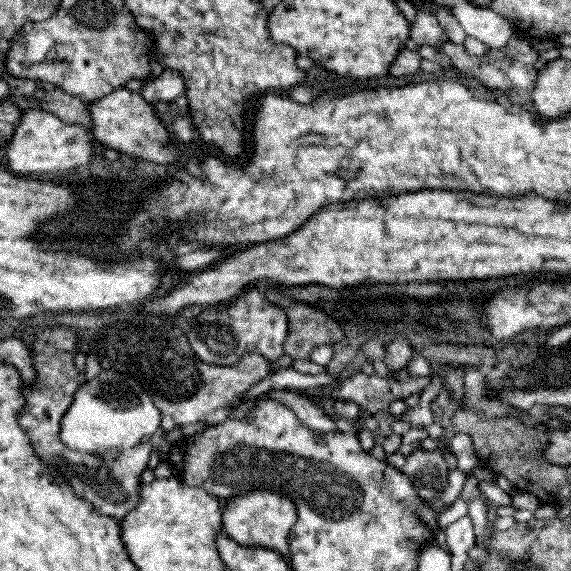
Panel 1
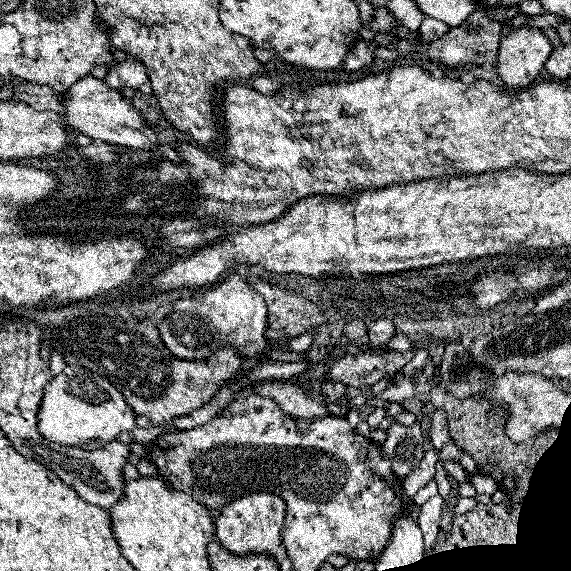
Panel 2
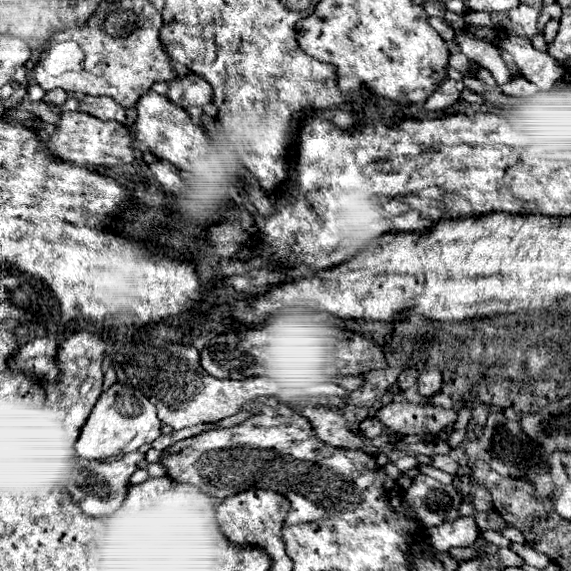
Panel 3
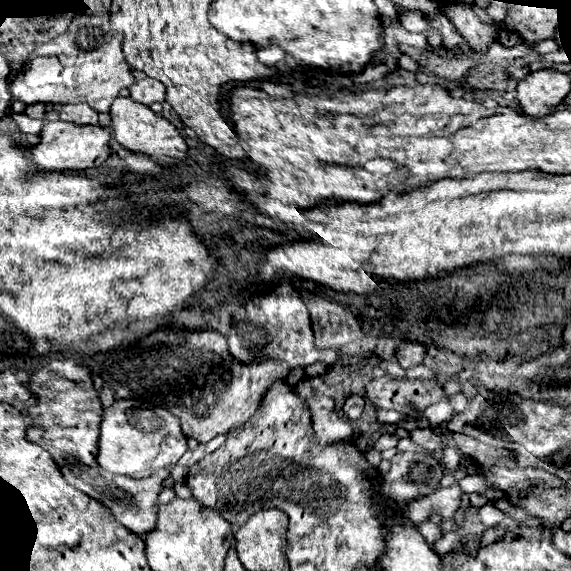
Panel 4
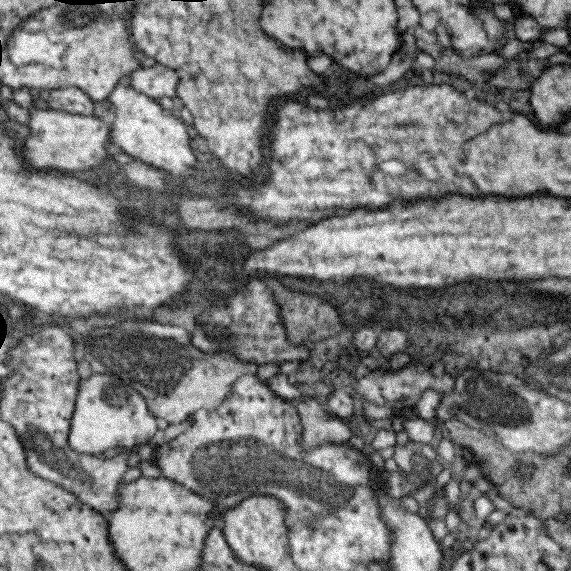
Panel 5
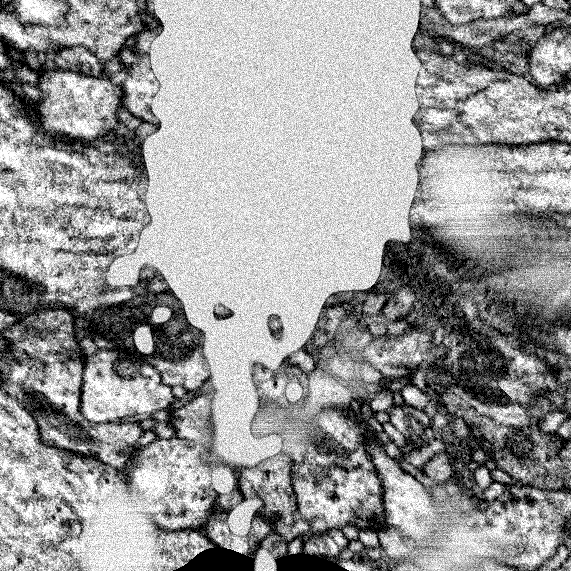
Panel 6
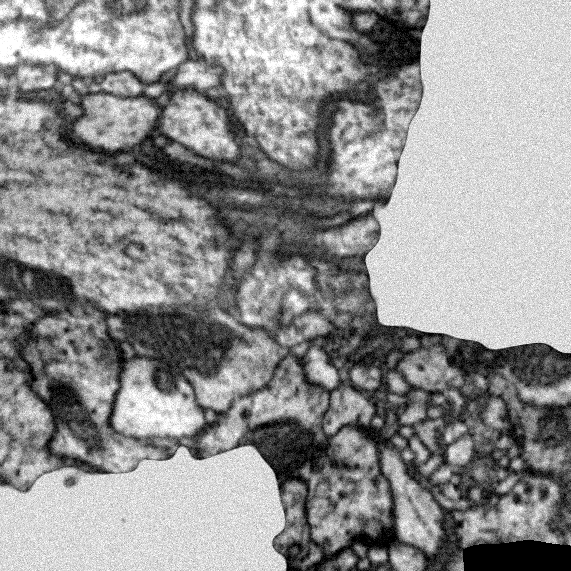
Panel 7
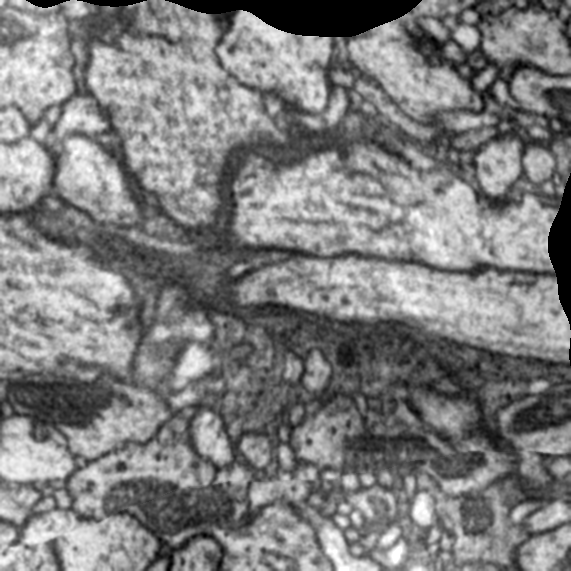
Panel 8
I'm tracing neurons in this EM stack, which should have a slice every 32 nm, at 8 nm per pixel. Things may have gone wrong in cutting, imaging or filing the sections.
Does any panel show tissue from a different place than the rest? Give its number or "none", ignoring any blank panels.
none

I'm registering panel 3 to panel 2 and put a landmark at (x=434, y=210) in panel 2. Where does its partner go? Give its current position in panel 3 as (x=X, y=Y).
(x=497, y=245)

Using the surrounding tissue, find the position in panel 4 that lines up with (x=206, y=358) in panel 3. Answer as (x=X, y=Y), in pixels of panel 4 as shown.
(x=233, y=343)

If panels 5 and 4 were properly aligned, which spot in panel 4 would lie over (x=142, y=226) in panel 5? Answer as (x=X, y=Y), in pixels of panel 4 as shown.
(x=156, y=207)

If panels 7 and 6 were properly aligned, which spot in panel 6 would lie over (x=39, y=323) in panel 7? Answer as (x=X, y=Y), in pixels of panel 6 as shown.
(x=6, y=329)

